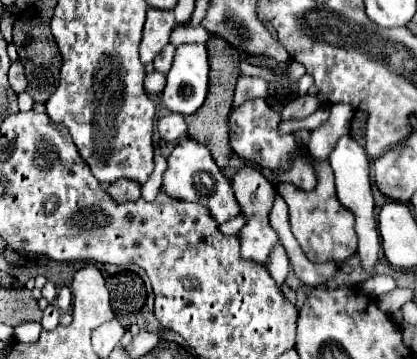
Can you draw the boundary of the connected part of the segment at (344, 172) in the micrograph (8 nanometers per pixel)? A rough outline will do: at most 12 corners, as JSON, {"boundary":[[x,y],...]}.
{"boundary":[[340,139],[328,161],[338,201],[356,217],[358,255],[380,253],[366,149]]}

